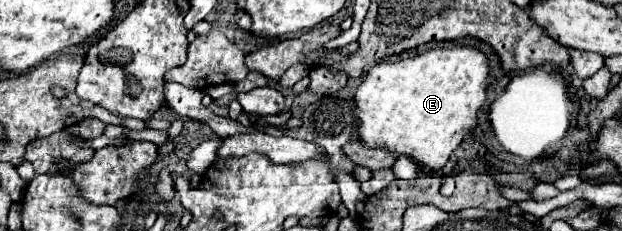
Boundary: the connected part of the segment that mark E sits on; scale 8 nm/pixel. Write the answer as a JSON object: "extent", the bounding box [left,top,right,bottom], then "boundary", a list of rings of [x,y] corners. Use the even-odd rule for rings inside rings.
{"extent":[354,44,488,170],"boundary":[[[460,44],[372,66],[354,96],[362,142],[370,148],[384,146],[394,154],[406,154],[440,170],[464,134],[476,128],[476,114],[486,102],[488,72],[488,56],[474,46]]]}

